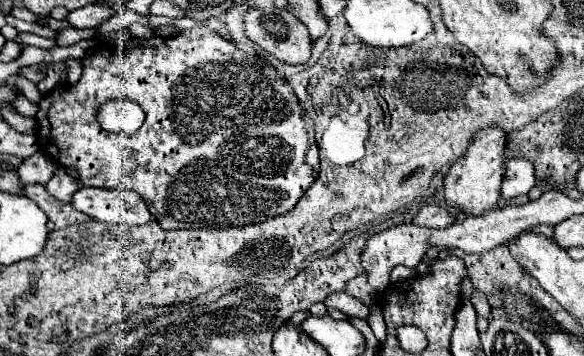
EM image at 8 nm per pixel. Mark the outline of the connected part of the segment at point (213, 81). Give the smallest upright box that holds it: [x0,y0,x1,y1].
[35,26,319,230]

